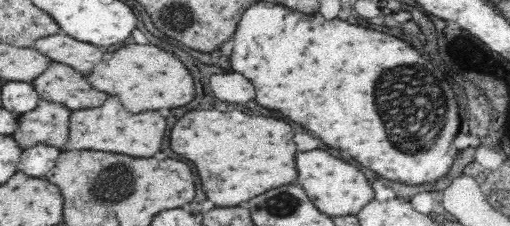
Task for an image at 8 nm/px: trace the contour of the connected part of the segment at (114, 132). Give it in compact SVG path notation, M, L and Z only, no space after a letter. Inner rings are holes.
M108 97L98 109L82 109L74 111L70 119L70 139L66 150L100 149L112 153L126 153L132 157L152 157L162 149L166 133L166 119L158 111L148 113L128 113L118 97Z

